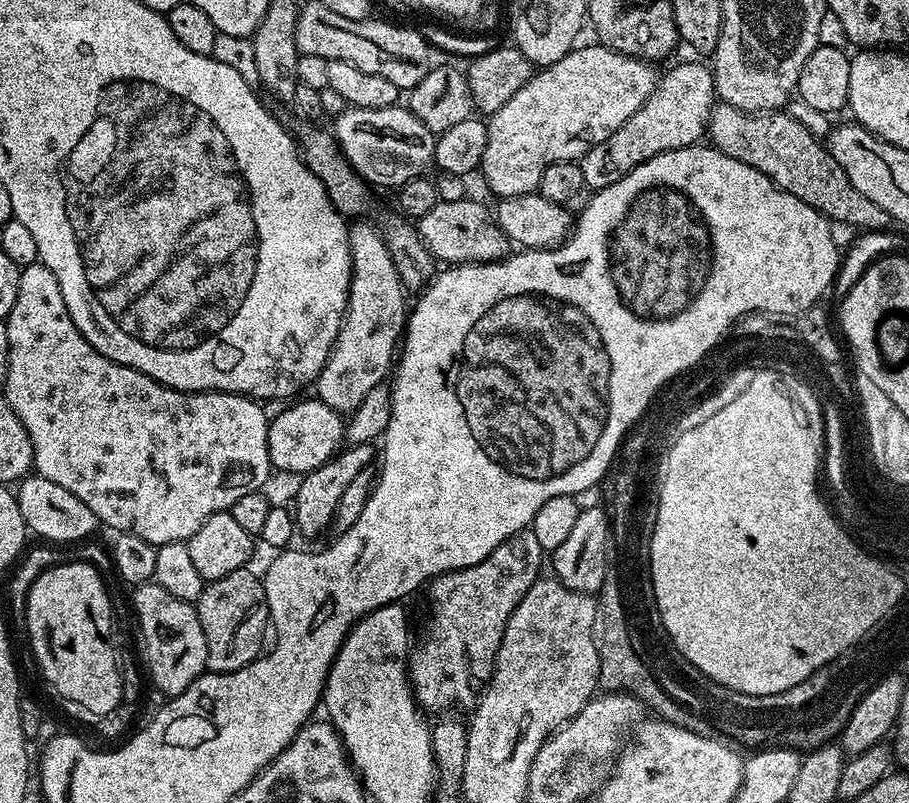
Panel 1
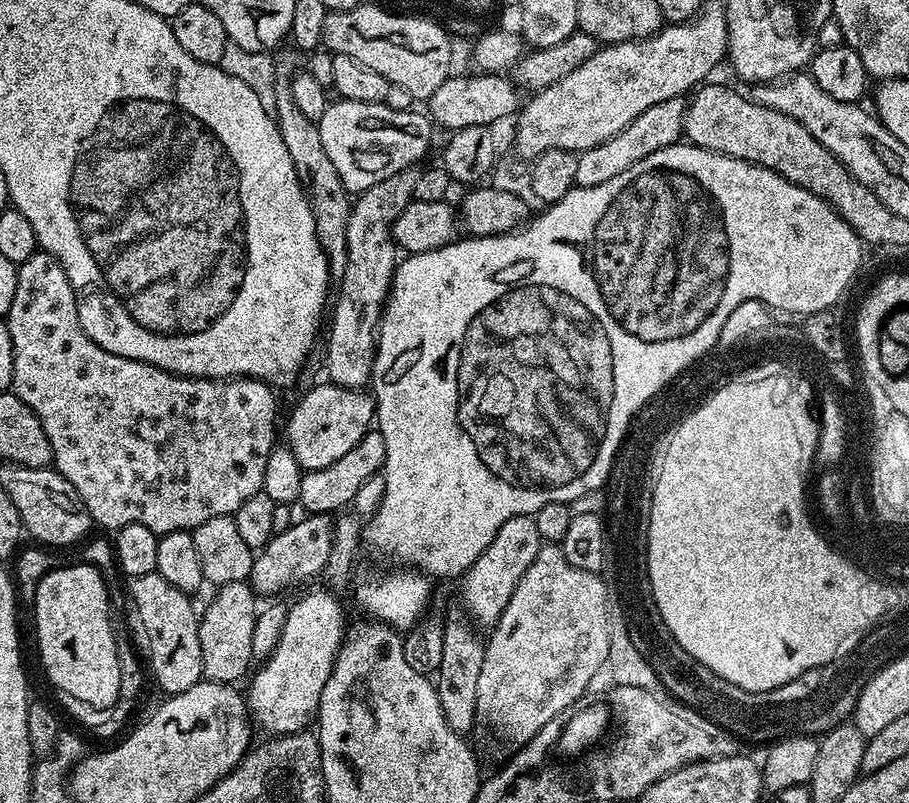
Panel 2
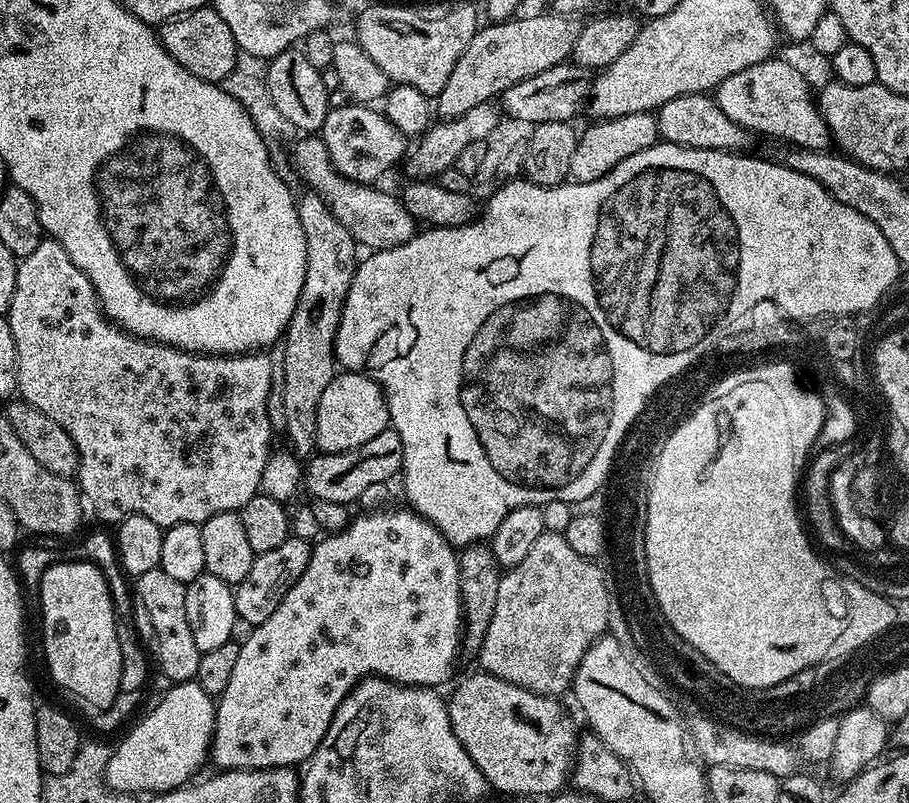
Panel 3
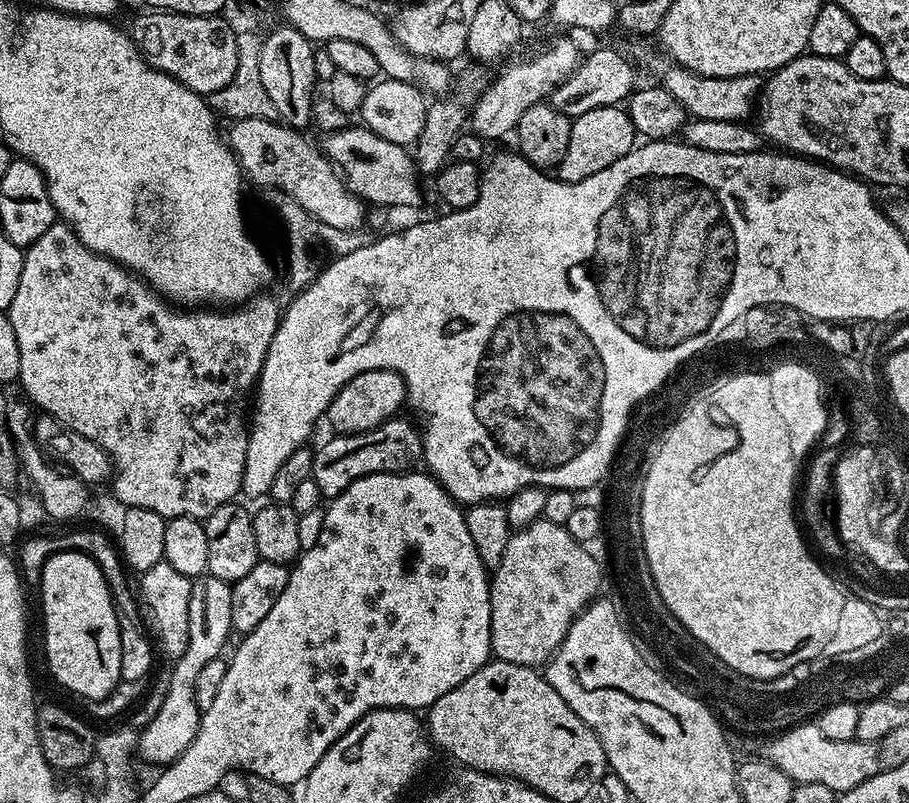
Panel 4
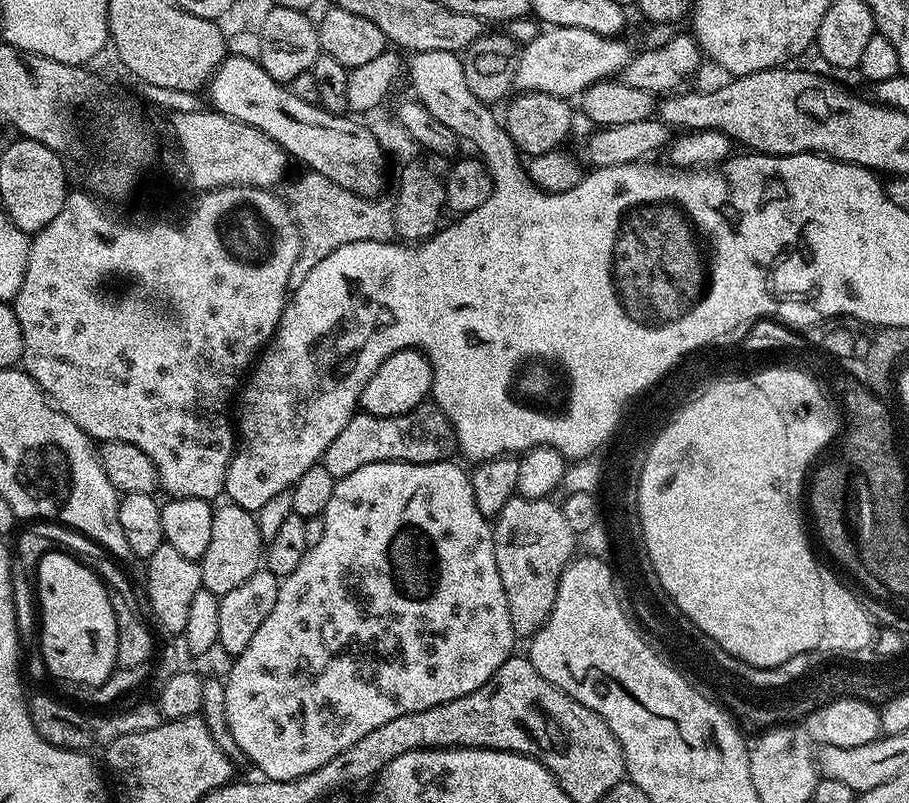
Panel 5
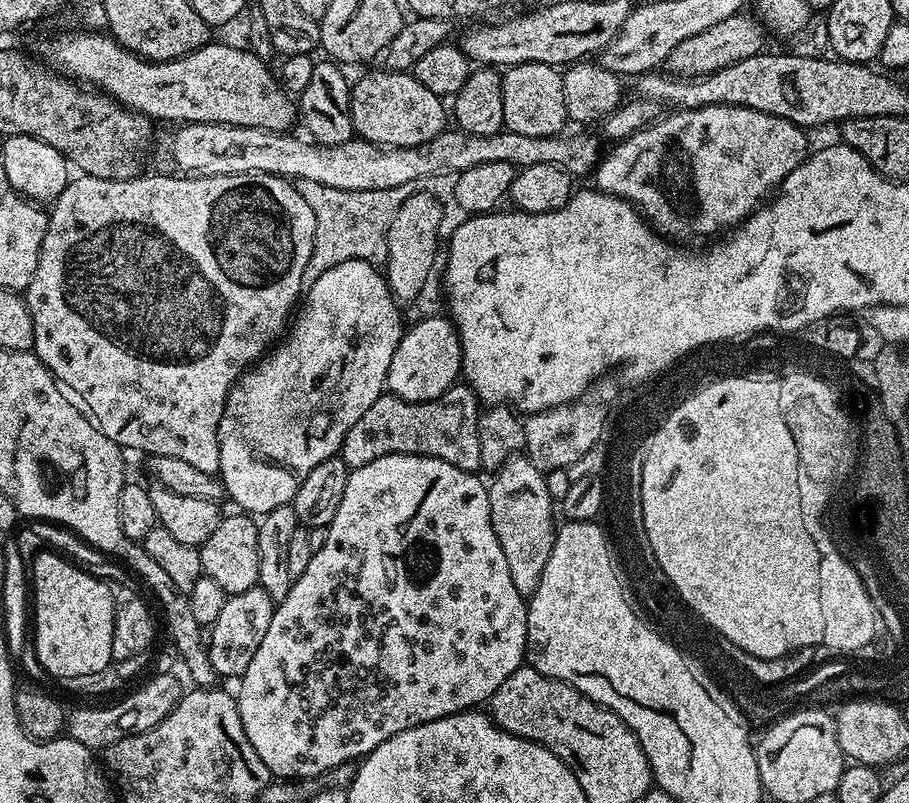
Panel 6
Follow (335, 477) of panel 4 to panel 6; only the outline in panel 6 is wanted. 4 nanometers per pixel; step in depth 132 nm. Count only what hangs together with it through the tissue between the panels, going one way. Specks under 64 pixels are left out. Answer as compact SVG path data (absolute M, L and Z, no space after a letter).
M457 382L446 394L430 402L406 402L391 394L380 394L374 402L370 402L370 410L350 426L346 438L342 442L338 456L345 461L349 469L366 466L366 462L374 462L374 458L382 458L390 454L406 454L407 456L429 456L442 462L450 462L450 466L458 466L458 470L476 472L480 468L478 454L478 418L482 405L476 393L467 383Z

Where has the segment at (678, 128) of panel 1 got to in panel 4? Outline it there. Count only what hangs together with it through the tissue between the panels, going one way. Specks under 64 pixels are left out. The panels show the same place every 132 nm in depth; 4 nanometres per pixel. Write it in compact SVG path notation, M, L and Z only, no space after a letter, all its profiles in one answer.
M598 106L598 110L586 110L586 114L572 121L570 142L566 146L566 154L562 154L562 162L554 169L555 175L563 184L582 182L590 178L590 174L598 174L598 170L614 166L618 158L630 154L637 144L636 127L634 122L630 122L630 114L623 107Z

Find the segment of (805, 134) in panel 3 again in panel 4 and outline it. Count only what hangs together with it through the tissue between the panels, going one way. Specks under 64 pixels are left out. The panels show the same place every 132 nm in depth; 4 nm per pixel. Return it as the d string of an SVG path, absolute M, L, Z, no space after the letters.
M640 48L636 52L635 59L641 65L648 64L648 68L657 76L659 87L665 88L678 102L682 102L685 113L689 117L705 120L739 120L747 121L748 115L753 115L758 104L758 97L762 91L762 80L760 76L731 76L730 78L714 78L713 76L699 76L697 72L683 68L675 60L667 55L659 54L652 60L652 52L648 48Z

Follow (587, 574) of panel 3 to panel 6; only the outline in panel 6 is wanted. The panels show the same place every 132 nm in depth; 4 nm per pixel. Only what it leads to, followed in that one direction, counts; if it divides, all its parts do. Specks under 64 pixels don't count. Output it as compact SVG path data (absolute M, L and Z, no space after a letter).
M524 454L511 456L502 467L496 469L491 480L487 490L490 518L494 534L498 534L498 546L502 546L502 554L506 554L510 578L514 581L518 594L531 598L542 578L546 558L550 558L558 527L558 520L552 517L554 496L552 500L552 492L548 489L549 481L545 473L538 471Z

